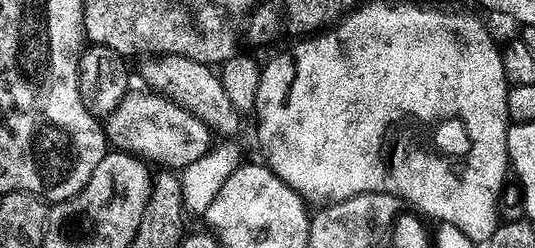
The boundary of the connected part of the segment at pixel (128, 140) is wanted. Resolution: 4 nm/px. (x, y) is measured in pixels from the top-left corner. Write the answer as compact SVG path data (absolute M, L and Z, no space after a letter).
M130 90L115 106L109 116L104 117L106 141L116 151L129 152L146 162L152 162L165 170L180 170L196 164L211 147L211 129L193 112L188 112L174 100L152 90Z

